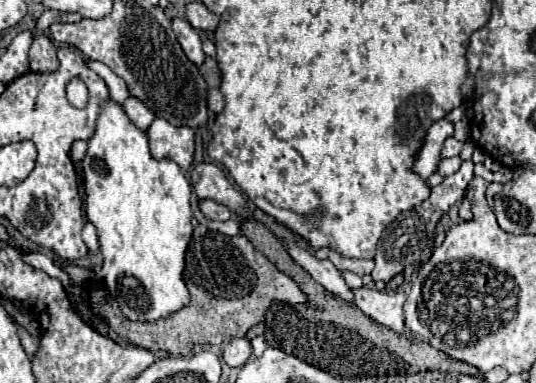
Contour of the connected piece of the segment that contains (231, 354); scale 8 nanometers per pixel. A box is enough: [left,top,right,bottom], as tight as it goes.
[223,337,251,367]

